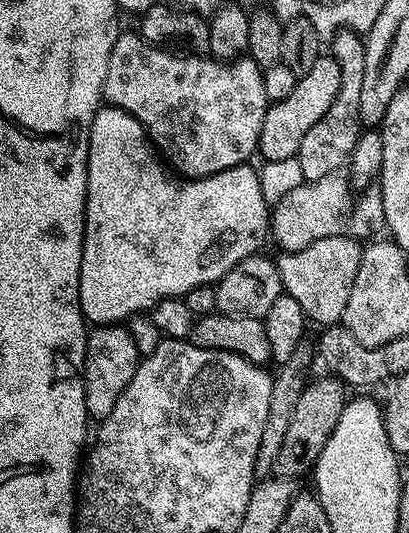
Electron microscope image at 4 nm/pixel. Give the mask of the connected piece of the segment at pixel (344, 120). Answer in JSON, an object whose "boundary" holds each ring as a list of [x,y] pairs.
{"boundary":[[[340,29],[329,42],[328,49],[336,63],[340,63],[340,95],[336,95],[336,100],[332,107],[328,107],[324,119],[320,119],[300,143],[297,159],[303,181],[324,179],[324,175],[343,168],[359,148],[358,136],[364,132],[360,119],[360,90],[364,84],[366,42],[353,29]]]}

